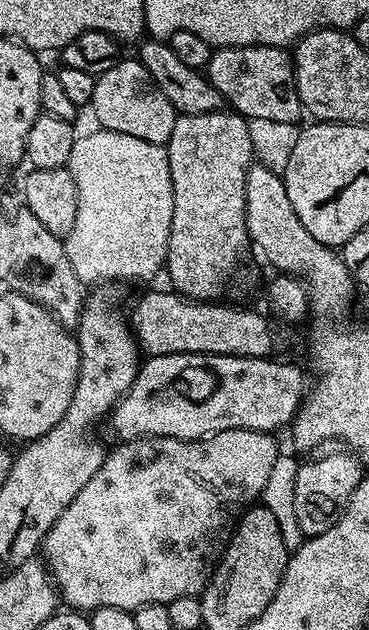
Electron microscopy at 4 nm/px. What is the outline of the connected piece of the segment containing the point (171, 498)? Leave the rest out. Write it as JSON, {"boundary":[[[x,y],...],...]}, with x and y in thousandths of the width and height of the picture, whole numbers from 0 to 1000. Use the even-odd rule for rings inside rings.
{"boundary":[[[607,683],[588,686],[580,692],[564,692],[553,698],[480,698],[477,695],[444,695],[442,692],[388,692],[379,698],[347,698],[322,703],[322,711],[301,710],[287,721],[287,730],[271,740],[271,746],[260,746],[260,752],[249,752],[249,759],[238,759],[238,771],[228,771],[228,778],[217,778],[217,784],[206,784],[201,795],[182,803],[179,808],[163,816],[163,822],[136,838],[136,846],[127,848],[119,859],[119,876],[125,870],[125,883],[119,881],[122,894],[130,897],[130,906],[146,917],[146,925],[163,941],[165,951],[179,952],[192,967],[220,968],[225,973],[241,975],[255,967],[271,962],[314,962],[333,965],[350,971],[360,971],[366,965],[379,962],[401,962],[404,959],[463,959],[477,949],[499,949],[501,946],[537,946],[558,935],[561,927],[569,924],[572,914],[580,913],[580,903],[591,898],[591,890],[602,886],[602,878],[612,873],[612,860],[623,854],[629,833],[637,830],[640,821],[664,813],[669,806],[680,805],[707,789],[715,778],[715,765],[726,765],[726,752],[737,752],[737,740],[748,733],[748,727],[759,721],[759,711],[743,700],[745,694],[726,686],[696,686],[694,683]]]}

